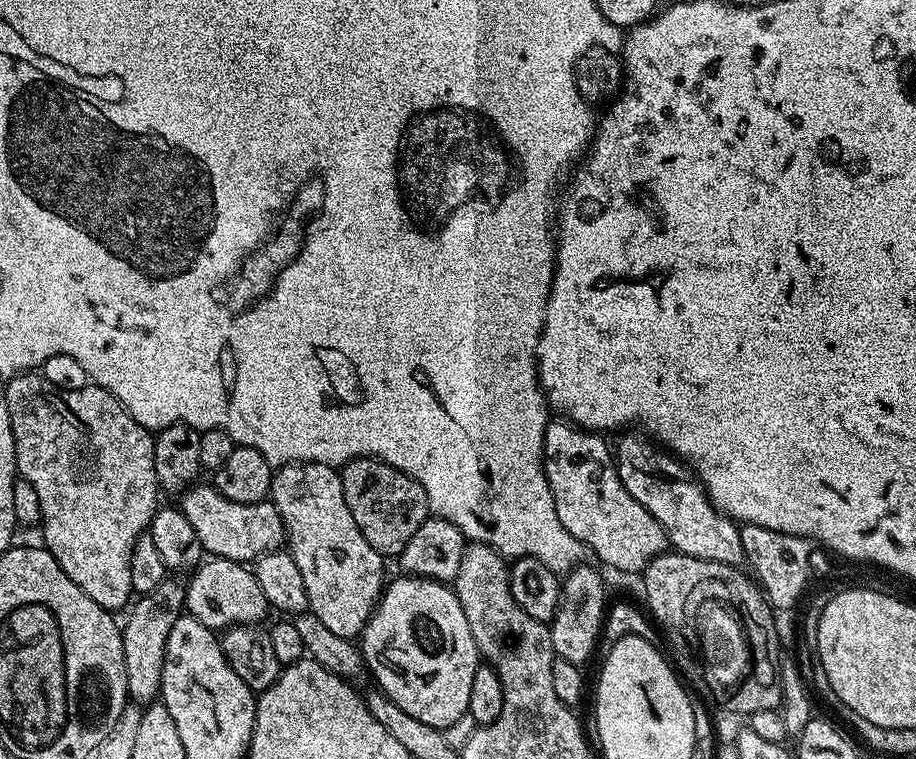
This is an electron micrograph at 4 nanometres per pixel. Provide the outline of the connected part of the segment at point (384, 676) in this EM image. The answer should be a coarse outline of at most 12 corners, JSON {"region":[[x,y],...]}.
{"region":[[389,579],[358,647],[390,702],[443,730],[482,657],[455,591]]}

